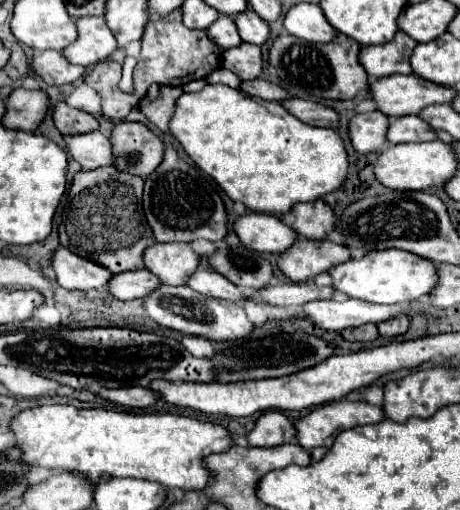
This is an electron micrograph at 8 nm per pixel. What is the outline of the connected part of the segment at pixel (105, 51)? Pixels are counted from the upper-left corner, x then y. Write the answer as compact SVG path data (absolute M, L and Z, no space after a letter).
M82 17L76 21L78 39L68 45L62 55L74 65L94 65L108 59L116 49L116 39L106 27L104 17Z

